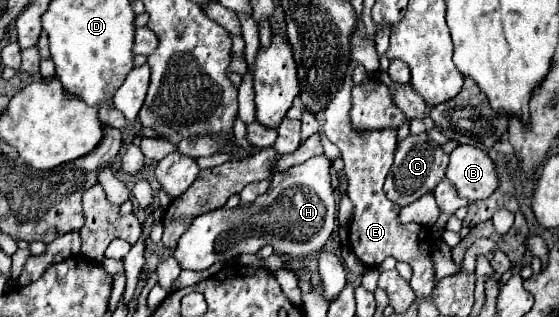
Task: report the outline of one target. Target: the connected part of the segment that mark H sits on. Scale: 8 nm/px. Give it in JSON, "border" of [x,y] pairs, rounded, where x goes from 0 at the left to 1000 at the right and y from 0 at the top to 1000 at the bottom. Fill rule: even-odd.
{"border":[[[558,492],[555,505],[515,530],[512,543],[494,543],[487,555],[487,580],[476,612],[462,618],[447,650],[426,650],[419,662],[386,662],[372,669],[365,681],[354,681],[340,719],[326,738],[318,757],[318,776],[311,789],[311,814],[318,820],[326,852],[369,852],[383,826],[404,826],[415,808],[429,801],[458,801],[472,770],[487,770],[494,795],[512,801],[519,814],[540,814],[547,801],[569,795],[580,763],[597,732],[597,694],[601,694],[601,631],[590,587],[590,524],[594,511],[583,492]]]}

